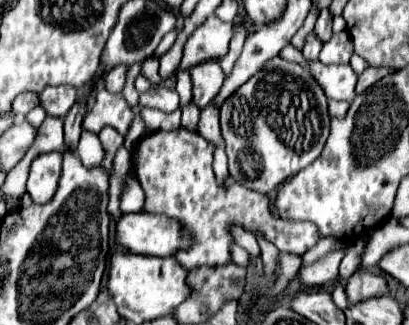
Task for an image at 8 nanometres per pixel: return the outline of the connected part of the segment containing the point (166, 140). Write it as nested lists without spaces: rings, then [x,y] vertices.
[[[185,128],[145,134],[131,150],[131,168],[145,192],[143,212],[175,218],[193,240],[187,250],[179,250],[175,254],[177,262],[185,270],[231,262],[231,246],[235,244],[231,236],[233,226],[247,228],[249,232],[261,232],[265,240],[273,242],[279,252],[285,254],[303,256],[311,246],[319,242],[319,232],[313,222],[287,222],[285,218],[279,218],[271,210],[271,200],[267,194],[255,192],[253,200],[251,194],[243,198],[243,194],[235,196],[219,188],[211,166],[213,150],[215,146],[199,132]]]

